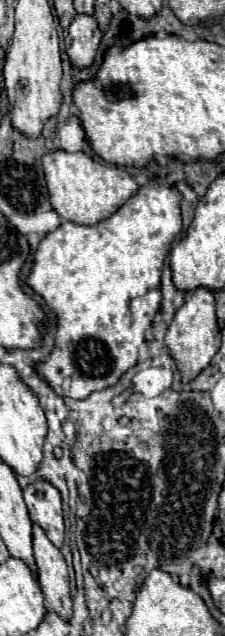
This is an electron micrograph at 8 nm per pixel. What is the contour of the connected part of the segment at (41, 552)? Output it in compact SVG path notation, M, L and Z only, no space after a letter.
M34 525L34 559L38 565L38 581L46 599L46 611L64 617L72 617L72 593L68 585L66 561L56 549L46 533Z

